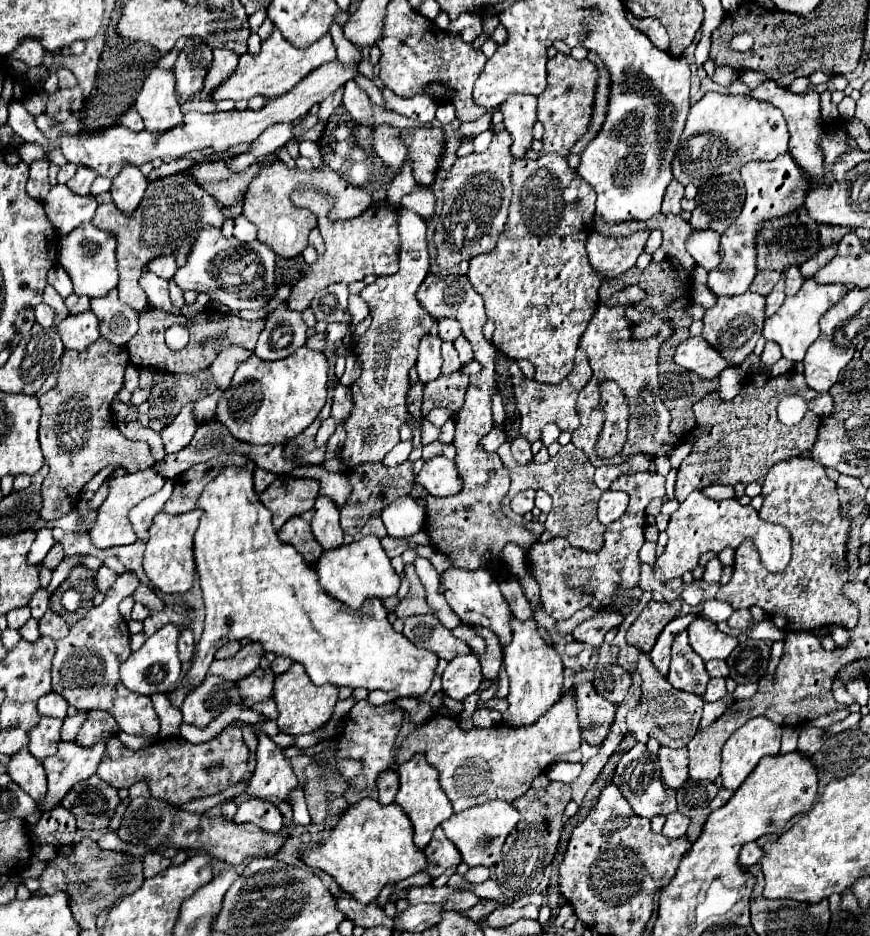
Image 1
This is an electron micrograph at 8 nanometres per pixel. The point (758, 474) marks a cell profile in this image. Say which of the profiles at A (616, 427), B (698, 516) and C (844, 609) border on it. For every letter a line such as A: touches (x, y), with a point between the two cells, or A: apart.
A: apart
B: touches (689, 493)
C: touches (778, 462)

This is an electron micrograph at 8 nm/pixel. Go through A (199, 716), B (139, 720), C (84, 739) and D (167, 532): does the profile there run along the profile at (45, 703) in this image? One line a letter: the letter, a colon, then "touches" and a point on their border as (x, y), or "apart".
A: apart
B: touches (61, 696)
C: apart
D: apart

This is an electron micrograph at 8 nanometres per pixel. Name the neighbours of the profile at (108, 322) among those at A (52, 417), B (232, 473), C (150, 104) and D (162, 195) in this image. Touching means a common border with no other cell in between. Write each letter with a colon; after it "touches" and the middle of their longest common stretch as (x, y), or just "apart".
A: touches (112, 342)
B: apart
C: apart
D: touches (126, 302)

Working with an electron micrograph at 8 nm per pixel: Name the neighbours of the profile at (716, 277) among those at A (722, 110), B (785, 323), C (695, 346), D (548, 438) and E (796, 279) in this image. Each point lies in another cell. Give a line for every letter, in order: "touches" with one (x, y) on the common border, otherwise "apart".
A: touches (765, 159)
B: apart
C: apart
D: apart
E: apart

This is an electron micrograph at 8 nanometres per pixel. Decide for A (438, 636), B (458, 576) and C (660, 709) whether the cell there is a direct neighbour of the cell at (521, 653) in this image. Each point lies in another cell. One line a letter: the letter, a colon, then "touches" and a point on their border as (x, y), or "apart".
A: apart
B: touches (510, 632)
C: apart

